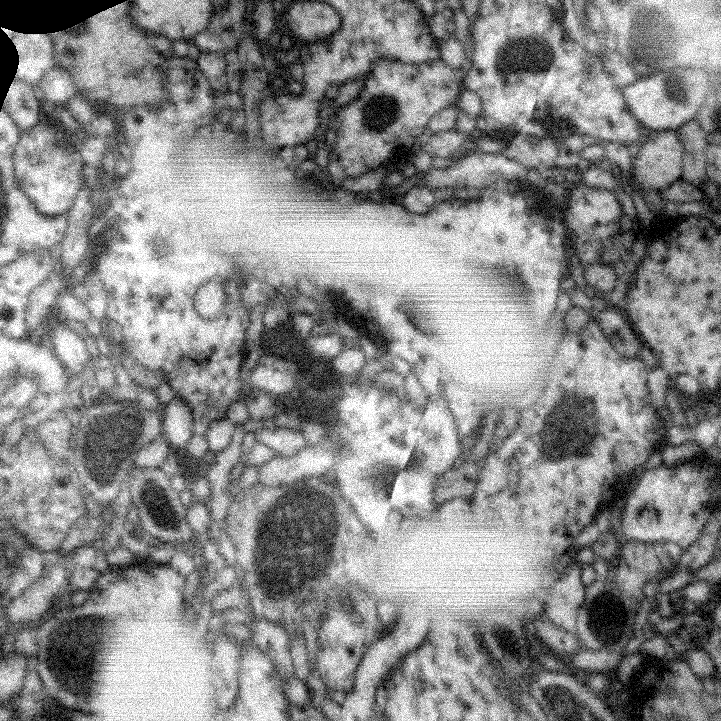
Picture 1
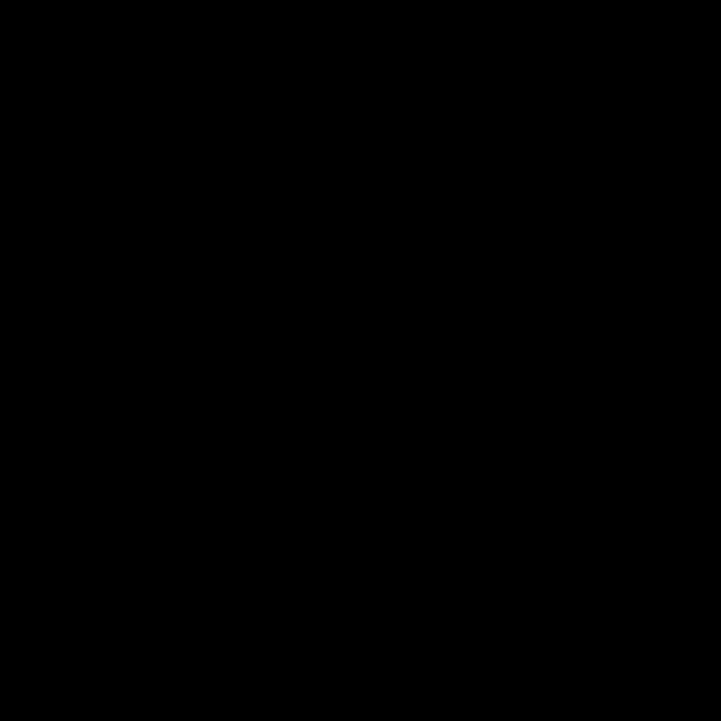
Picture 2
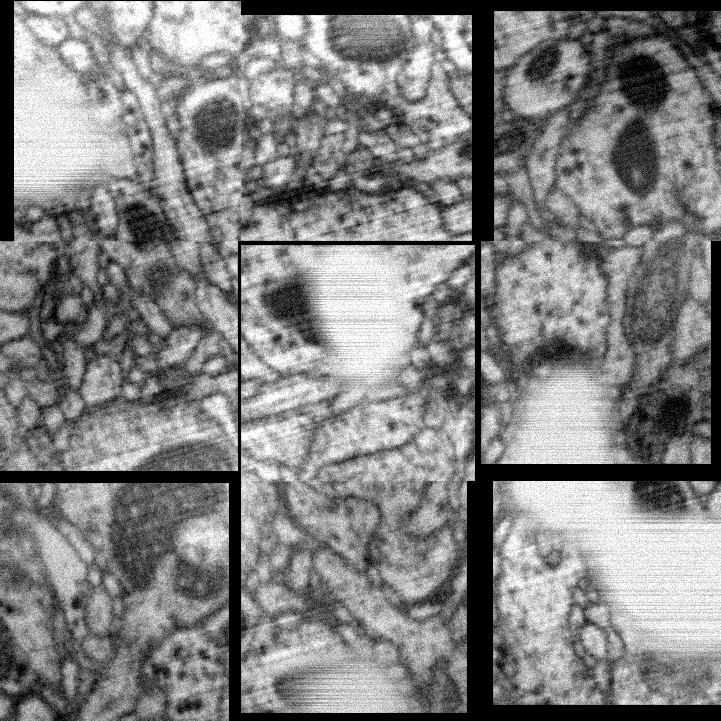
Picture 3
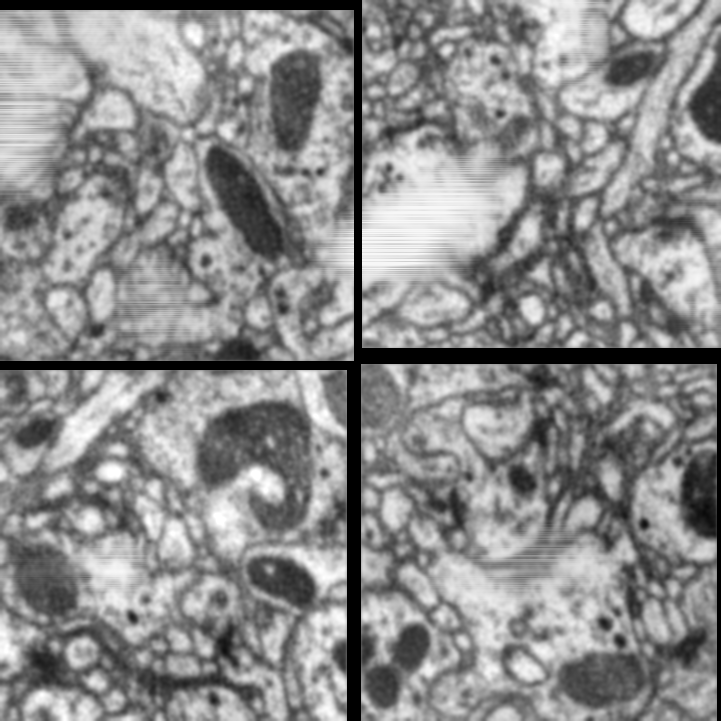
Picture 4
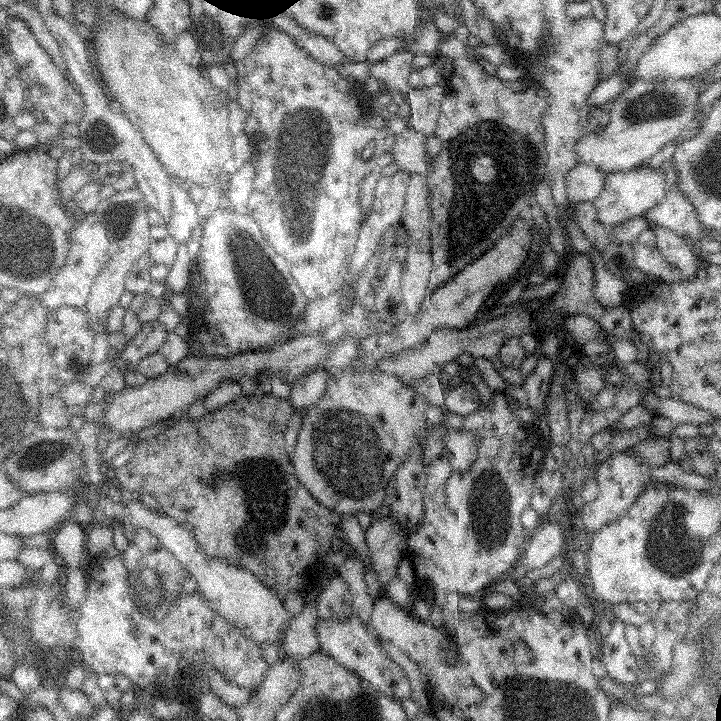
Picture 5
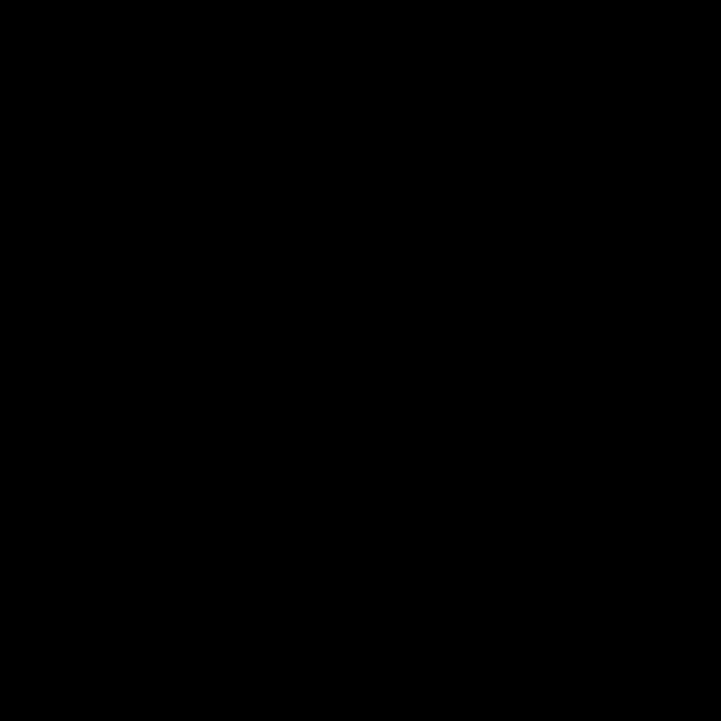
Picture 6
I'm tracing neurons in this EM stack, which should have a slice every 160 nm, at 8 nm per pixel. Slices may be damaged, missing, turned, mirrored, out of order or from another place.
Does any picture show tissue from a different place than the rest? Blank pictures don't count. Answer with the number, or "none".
none

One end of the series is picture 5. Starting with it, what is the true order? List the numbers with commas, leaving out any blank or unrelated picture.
5, 4, 3, 1

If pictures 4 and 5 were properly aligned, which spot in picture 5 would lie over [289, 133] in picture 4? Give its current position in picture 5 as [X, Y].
[292, 184]

